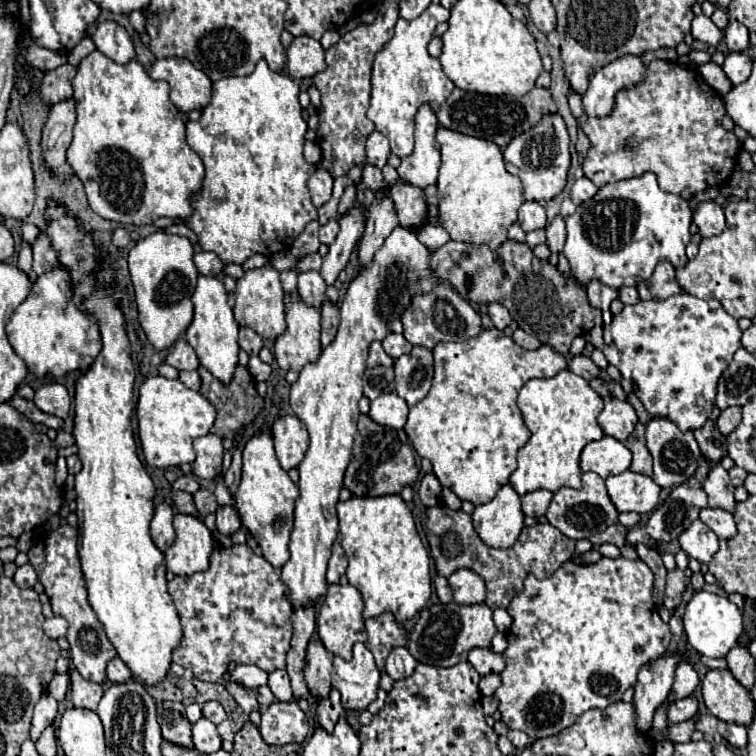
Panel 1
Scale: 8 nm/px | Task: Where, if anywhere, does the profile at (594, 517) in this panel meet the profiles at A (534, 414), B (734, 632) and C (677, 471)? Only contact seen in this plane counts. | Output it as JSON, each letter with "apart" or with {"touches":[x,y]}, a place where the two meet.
{"A":{"touches":[570,486]},"B":"apart","C":"apart"}

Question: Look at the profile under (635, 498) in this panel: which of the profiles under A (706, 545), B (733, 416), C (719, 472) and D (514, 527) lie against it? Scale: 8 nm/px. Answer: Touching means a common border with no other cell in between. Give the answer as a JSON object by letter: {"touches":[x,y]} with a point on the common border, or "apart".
{"A":"apart","B":"apart","C":"apart","D":"apart"}

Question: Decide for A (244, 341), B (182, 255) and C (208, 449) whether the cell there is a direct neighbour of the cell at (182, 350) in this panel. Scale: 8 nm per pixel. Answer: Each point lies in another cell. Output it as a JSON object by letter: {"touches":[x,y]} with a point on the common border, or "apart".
{"A":"apart","B":{"touches":[174,344]},"C":"apart"}

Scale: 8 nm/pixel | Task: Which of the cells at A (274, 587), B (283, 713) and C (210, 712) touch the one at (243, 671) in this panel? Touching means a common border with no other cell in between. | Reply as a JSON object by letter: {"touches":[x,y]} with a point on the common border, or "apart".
{"A":{"touches":[256,665]},"B":"apart","C":"apart"}

